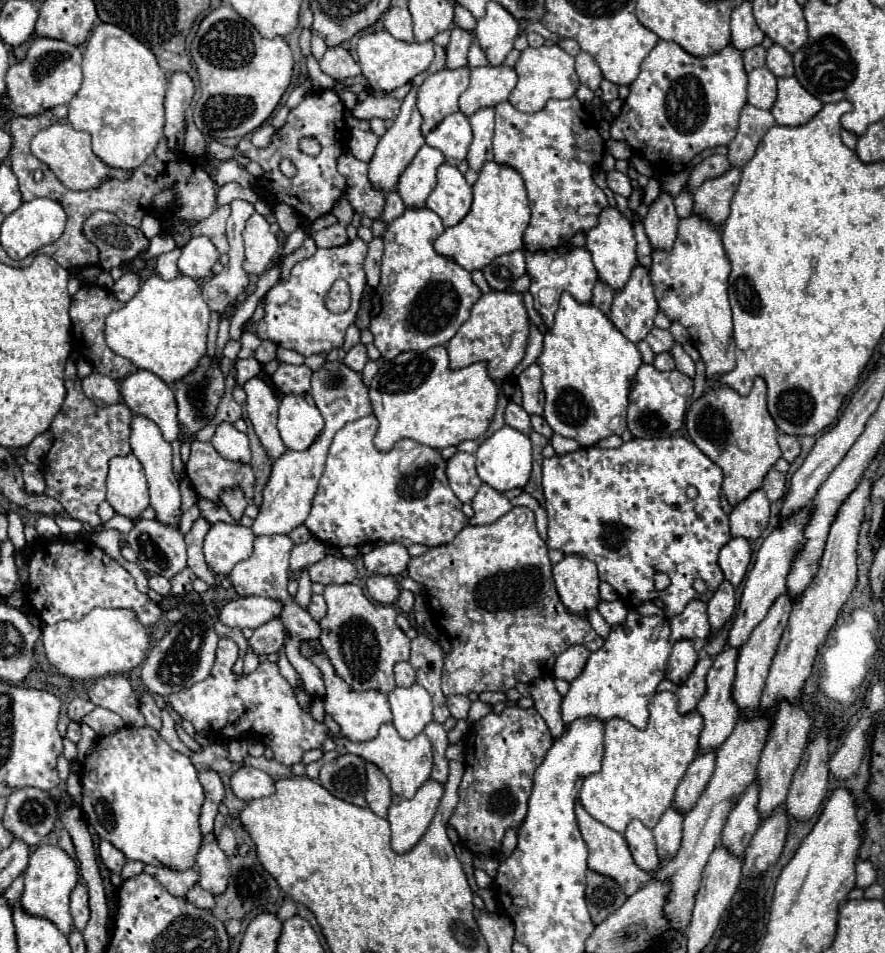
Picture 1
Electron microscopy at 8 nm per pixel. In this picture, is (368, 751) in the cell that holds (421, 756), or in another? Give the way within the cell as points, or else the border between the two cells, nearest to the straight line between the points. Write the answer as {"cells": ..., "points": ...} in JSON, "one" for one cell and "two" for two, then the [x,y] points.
{"cells":"one","points":[[395,751]]}

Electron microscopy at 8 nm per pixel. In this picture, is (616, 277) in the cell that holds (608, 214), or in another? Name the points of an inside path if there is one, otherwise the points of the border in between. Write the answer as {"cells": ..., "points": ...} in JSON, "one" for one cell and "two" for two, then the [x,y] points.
{"cells":"one","points":[[615,225],[611,241],[623,274]]}

